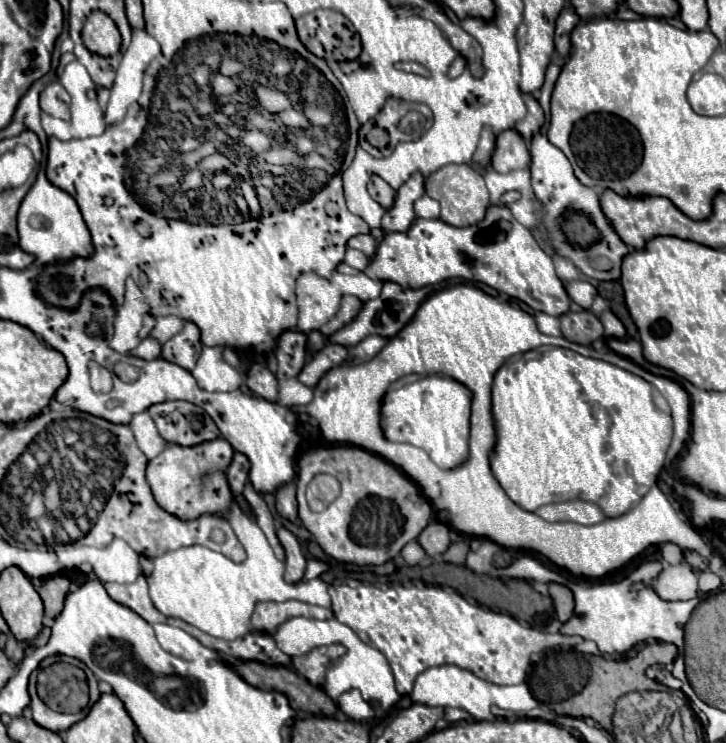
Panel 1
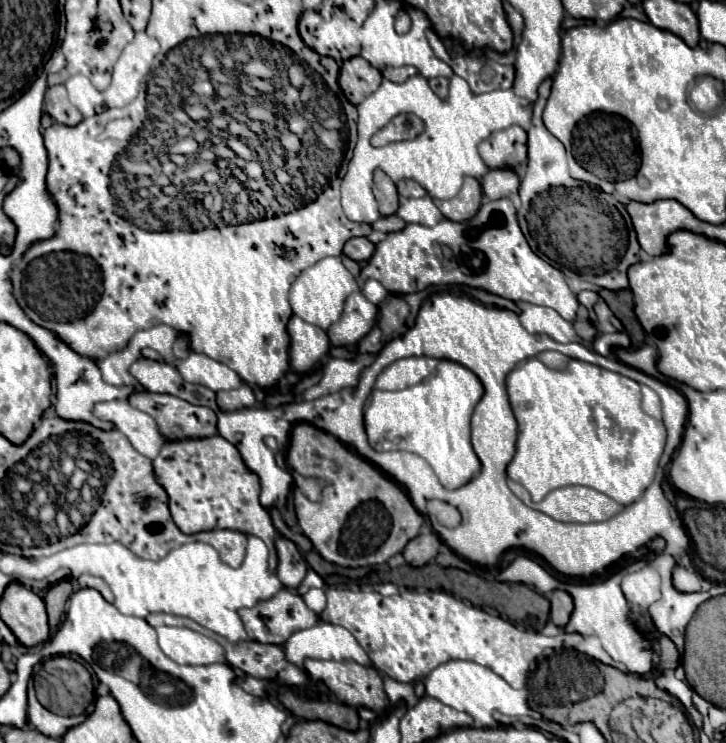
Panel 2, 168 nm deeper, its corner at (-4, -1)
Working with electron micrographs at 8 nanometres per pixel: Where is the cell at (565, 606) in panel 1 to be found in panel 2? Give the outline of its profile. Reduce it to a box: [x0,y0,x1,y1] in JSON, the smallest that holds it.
[551,590,573,628]

